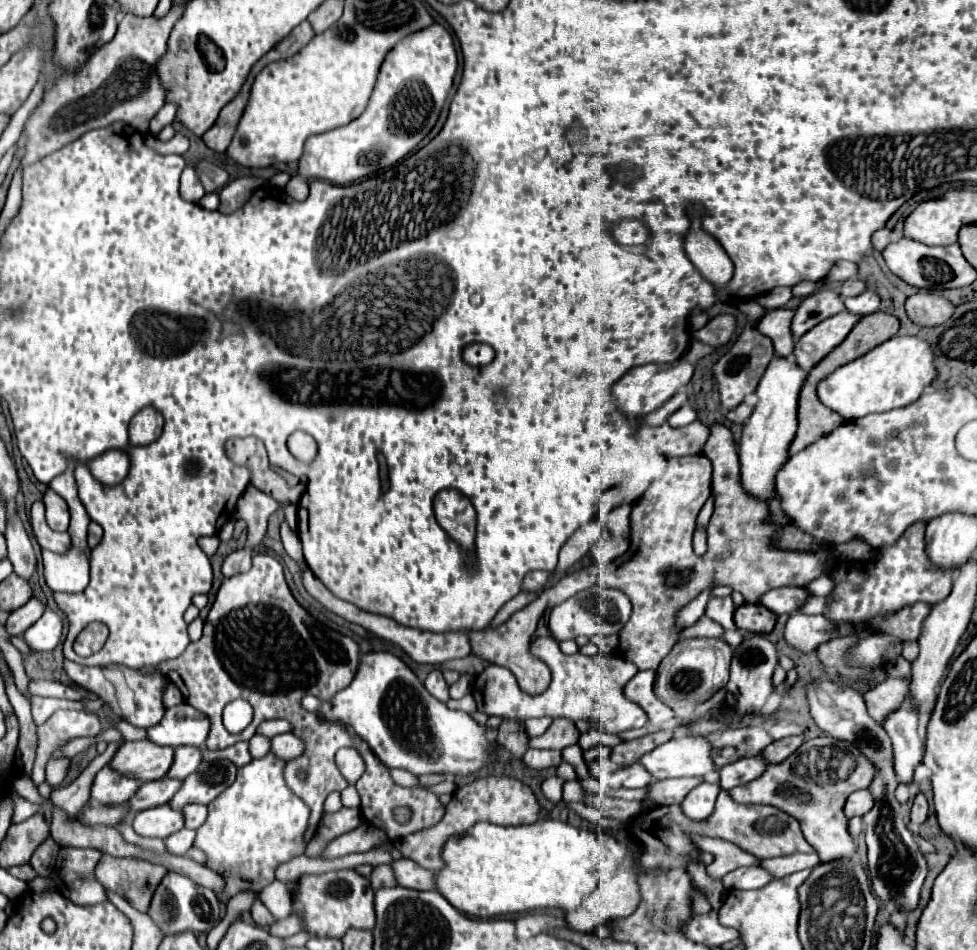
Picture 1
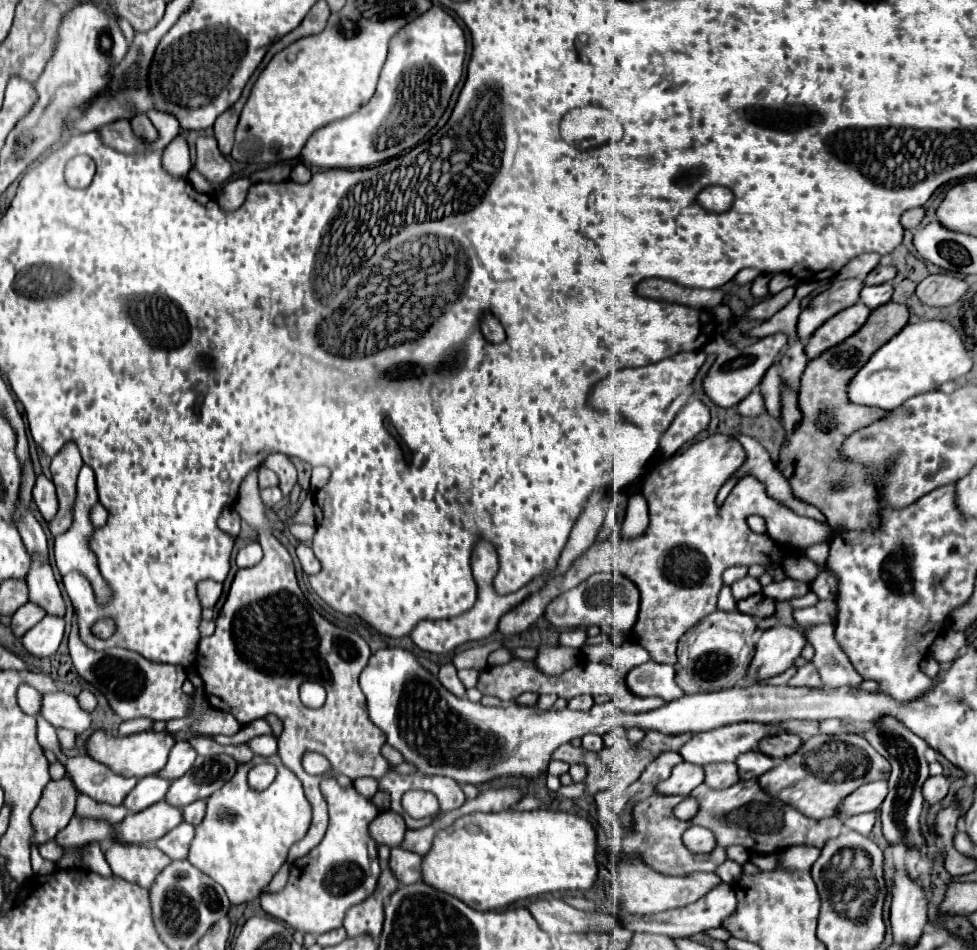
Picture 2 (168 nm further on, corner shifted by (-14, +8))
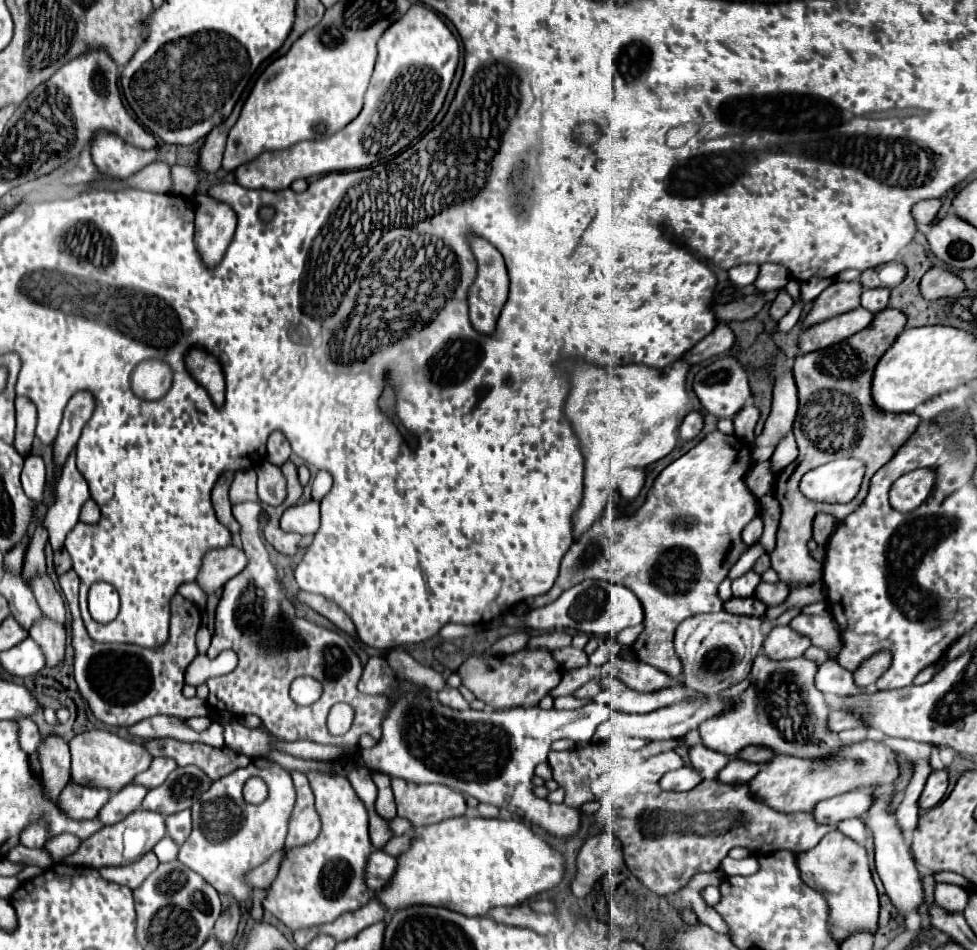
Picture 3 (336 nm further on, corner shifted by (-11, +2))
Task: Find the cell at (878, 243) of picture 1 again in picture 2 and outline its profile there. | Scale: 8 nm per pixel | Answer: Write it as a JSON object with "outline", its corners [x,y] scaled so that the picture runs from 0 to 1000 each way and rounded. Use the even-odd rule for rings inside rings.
{"outline":[[[936,219],[936,221],[925,223],[925,225],[923,225],[923,238],[925,238],[927,242],[931,242],[931,240],[940,238],[940,236],[944,234],[946,225],[948,225],[948,221],[946,221],[946,219]]]}

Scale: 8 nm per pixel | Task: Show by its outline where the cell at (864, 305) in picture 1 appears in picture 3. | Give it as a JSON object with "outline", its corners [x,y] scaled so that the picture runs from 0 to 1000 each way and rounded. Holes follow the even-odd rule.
{"outline":[[[894,303],[894,305],[885,305],[881,309],[881,322],[887,324],[889,328],[898,331],[904,324],[910,322],[910,305],[908,303]]]}

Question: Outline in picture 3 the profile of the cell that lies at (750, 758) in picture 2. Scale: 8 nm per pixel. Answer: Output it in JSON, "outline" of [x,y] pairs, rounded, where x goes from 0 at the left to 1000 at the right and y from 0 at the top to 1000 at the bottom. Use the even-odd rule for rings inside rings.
{"outline":[[[750,798],[742,806],[742,811],[738,811],[736,823],[742,823],[742,825],[758,825],[758,823],[763,823],[765,825],[767,821],[771,821],[777,815],[777,811],[779,811],[777,804],[763,802],[758,798]]]}

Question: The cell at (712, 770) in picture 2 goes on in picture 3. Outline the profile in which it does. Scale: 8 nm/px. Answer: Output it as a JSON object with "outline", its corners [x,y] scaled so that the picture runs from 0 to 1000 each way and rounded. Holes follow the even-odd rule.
{"outline":[[[711,783],[711,785],[705,789],[705,798],[707,798],[709,808],[715,813],[715,817],[718,817],[720,821],[734,821],[734,815],[736,815],[736,813],[742,808],[742,804],[746,802],[746,798],[742,798],[740,794],[722,789],[722,785],[718,785],[718,783]]]}

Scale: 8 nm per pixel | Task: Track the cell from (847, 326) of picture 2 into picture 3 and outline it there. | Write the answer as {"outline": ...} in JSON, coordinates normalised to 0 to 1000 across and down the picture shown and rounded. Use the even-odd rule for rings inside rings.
{"outline":[[[875,324],[873,328],[865,328],[857,335],[849,335],[844,339],[838,339],[836,343],[822,347],[818,354],[818,368],[822,373],[842,368],[846,364],[859,362],[867,358],[869,354],[877,352],[879,347],[887,345],[894,337],[894,331],[885,324]]]}

